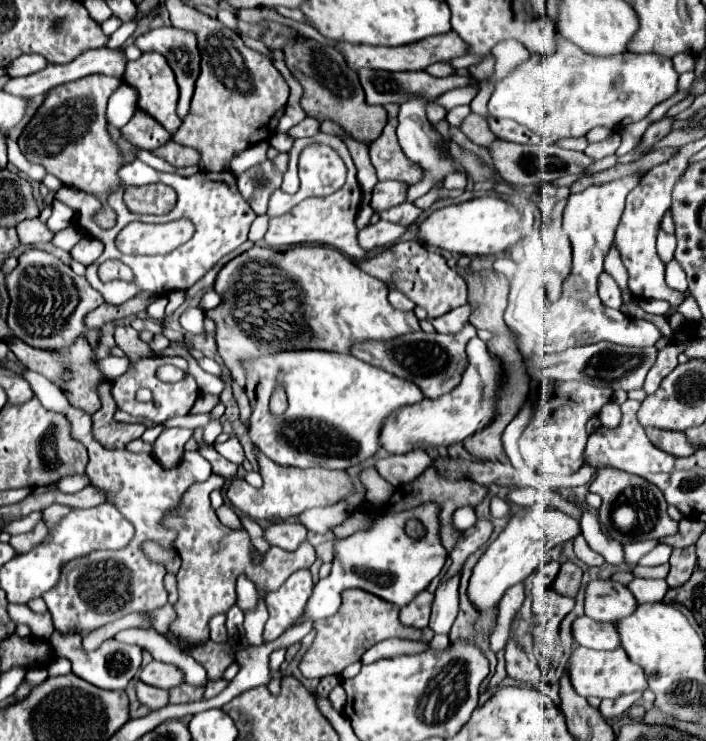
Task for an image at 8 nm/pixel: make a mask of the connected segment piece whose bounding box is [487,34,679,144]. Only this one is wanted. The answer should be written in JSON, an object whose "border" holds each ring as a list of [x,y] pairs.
{"border":[[[557,34],[557,52],[553,56],[531,54],[527,62],[523,62],[507,78],[497,82],[495,92],[491,94],[491,100],[487,104],[487,112],[493,118],[511,118],[539,134],[545,144],[555,144],[563,138],[585,136],[595,126],[617,130],[631,122],[643,120],[653,110],[653,106],[677,92],[677,80],[679,74],[675,72],[671,58],[631,52],[623,52],[621,56],[589,56]]]}

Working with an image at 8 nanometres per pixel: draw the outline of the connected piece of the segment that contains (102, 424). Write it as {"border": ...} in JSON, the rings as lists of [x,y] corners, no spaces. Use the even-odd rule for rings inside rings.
{"border":[[[109,382],[99,388],[101,408],[93,414],[93,436],[105,448],[125,448],[131,440],[141,438],[145,424],[125,424],[115,420],[115,402],[109,392]]]}

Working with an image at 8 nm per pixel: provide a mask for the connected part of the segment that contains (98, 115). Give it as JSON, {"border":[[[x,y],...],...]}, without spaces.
{"border":[[[89,74],[81,80],[51,88],[17,140],[25,158],[41,164],[63,184],[91,192],[105,202],[109,190],[119,184],[117,172],[121,168],[121,154],[109,138],[105,124],[107,100],[119,84],[121,80],[113,76]]]}

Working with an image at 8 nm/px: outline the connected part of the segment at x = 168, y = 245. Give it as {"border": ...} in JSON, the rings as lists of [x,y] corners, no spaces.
{"border":[[[189,220],[165,224],[131,222],[117,236],[117,248],[123,254],[167,254],[187,242],[194,234]]]}

